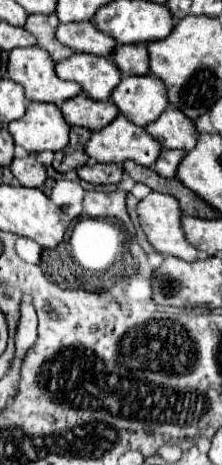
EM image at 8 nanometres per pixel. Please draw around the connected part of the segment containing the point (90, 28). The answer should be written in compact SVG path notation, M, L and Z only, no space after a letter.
M92 21L60 23L56 37L62 45L74 49L76 53L94 53L94 55L110 57L118 47L118 41L98 31L98 27Z

